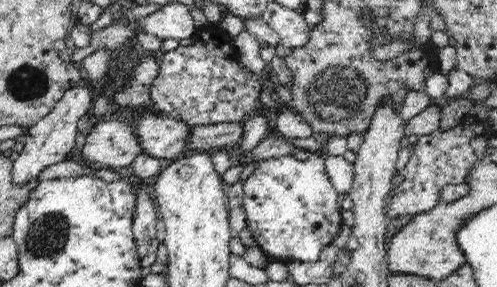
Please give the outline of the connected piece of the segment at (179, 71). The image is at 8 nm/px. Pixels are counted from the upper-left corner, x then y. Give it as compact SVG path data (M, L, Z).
M207 26L202 31L195 32L191 39L193 44L181 44L176 50L167 51L158 56L159 75L155 77L149 90L154 106L167 117L183 121L189 127L217 123L239 125L243 118L249 112L253 112L259 104L259 92L263 91L257 78L274 79L272 70L268 68L263 76L255 76L243 68L234 47L234 39L224 34L220 28Z

